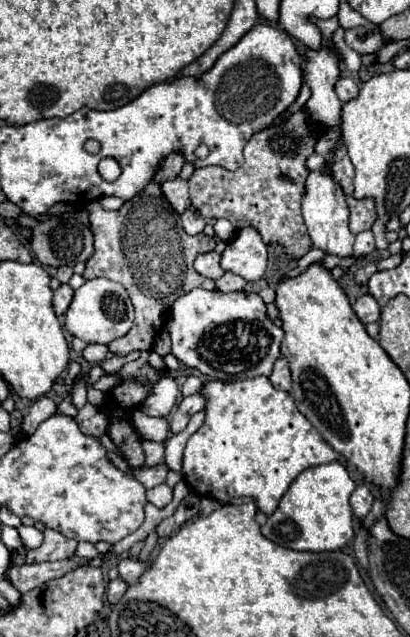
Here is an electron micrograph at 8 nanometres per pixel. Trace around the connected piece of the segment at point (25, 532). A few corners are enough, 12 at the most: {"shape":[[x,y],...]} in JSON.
{"shape":[[21,525],[17,531],[26,540],[28,549],[43,542],[43,533],[35,527]]}

